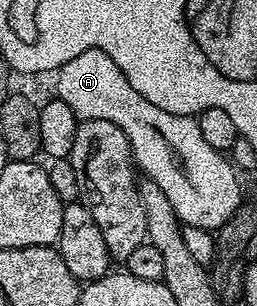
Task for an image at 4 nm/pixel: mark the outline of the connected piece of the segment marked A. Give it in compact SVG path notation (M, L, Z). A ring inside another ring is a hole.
M91 48L66 62L60 77L60 92L66 106L74 110L77 121L114 122L114 126L126 134L139 171L147 179L158 182L162 194L170 198L170 206L174 206L181 225L219 230L240 209L241 177L232 167L231 159L202 138L196 117L170 114L170 110L161 110L154 102L146 102L146 98L130 86L114 58L101 48Z

